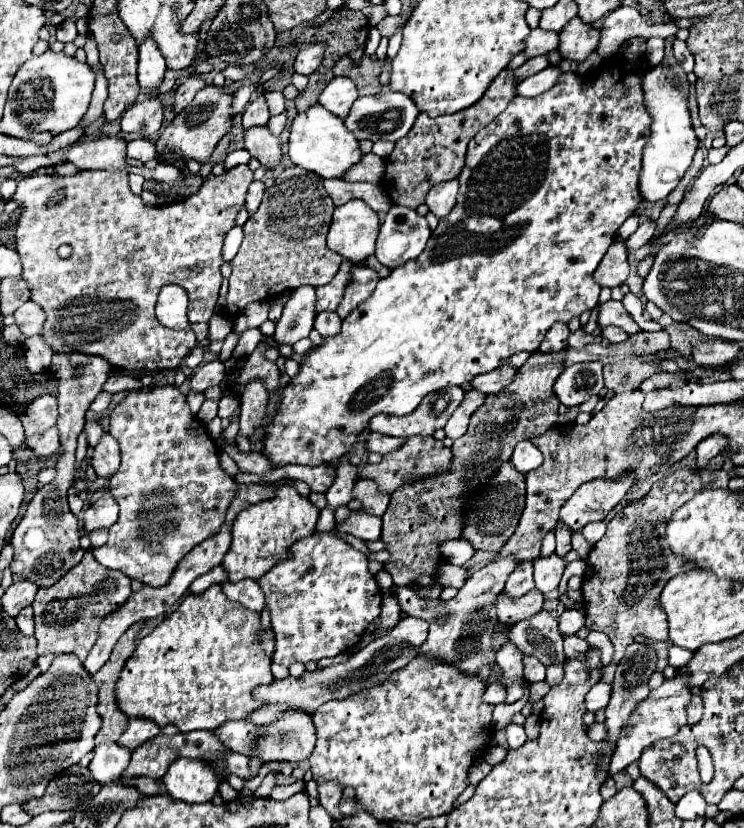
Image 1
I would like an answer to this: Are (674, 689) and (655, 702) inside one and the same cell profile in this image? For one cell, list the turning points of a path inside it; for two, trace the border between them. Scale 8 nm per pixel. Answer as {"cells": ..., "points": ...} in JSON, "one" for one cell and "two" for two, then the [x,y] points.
{"cells":"one","points":[[651,698]]}

